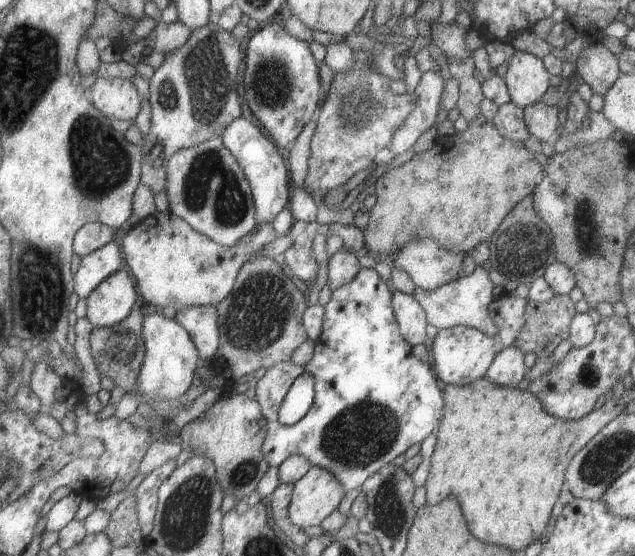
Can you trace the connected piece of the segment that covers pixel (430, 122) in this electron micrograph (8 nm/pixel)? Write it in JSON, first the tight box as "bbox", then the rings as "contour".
{"bbox":[390,71,448,154],"contour":[[[427,71],[423,74],[416,87],[420,98],[416,112],[408,118],[408,122],[396,132],[390,149],[396,154],[409,152],[418,144],[418,140],[438,124],[440,108],[444,98],[448,81],[441,72]]]}

